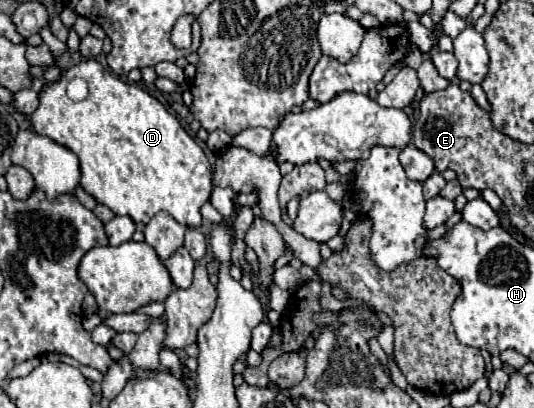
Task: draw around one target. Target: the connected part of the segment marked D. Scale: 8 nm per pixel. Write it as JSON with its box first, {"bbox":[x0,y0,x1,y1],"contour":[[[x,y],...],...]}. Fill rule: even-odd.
{"bbox":[30,59,212,227],"contour":[[[96,59],[80,61],[78,65],[64,69],[60,79],[54,83],[44,83],[38,93],[40,105],[30,115],[32,129],[38,135],[48,135],[56,143],[74,151],[82,167],[82,189],[90,193],[98,203],[112,209],[114,215],[130,215],[138,225],[146,225],[156,211],[168,211],[178,223],[186,227],[200,227],[202,215],[200,207],[208,201],[212,191],[212,171],[202,147],[192,139],[178,119],[168,113],[168,109],[150,93],[138,85],[130,85],[110,71],[106,71]],[[82,77],[88,83],[88,97],[80,103],[66,95],[66,85],[70,79]]]}

